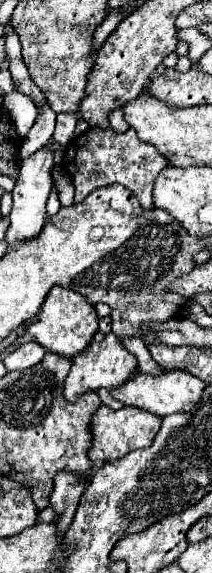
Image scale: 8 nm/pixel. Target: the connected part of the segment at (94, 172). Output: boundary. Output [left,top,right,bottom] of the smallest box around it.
[62,128,168,208]

